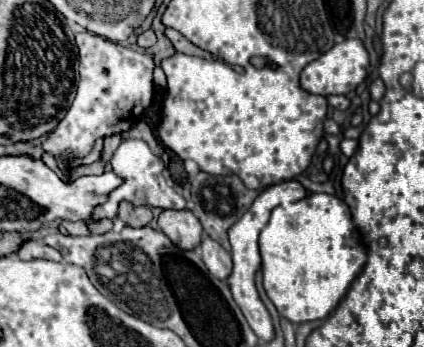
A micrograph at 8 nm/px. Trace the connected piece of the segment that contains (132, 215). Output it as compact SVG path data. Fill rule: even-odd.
M121 202L119 204L119 218L127 224L127 226L133 226L133 228L139 228L139 226L145 226L151 222L153 214L151 214L151 208L149 206L135 206L131 202Z

